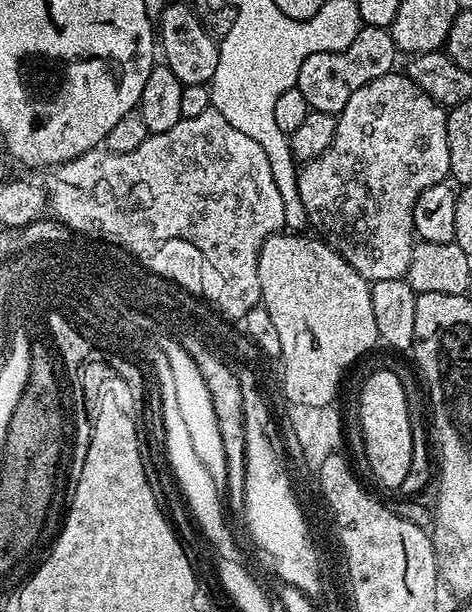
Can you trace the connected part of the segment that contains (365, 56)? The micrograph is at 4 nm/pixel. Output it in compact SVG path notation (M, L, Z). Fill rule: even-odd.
M363 25L352 44L343 51L317 51L305 59L302 75L305 100L313 111L338 115L356 90L393 71L396 58L398 51L389 29Z

